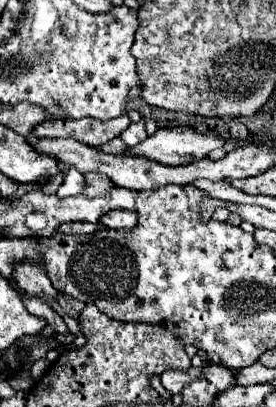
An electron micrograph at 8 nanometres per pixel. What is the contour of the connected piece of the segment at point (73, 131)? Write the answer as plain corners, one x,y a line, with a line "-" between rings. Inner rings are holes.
120,115
108,121
96,121
92,117
84,117
84,119
54,119
54,121
46,121
44,125
38,125
32,133
36,137
48,137
48,139
56,139
56,137
72,137
84,145
92,145
92,147
100,147
112,139
116,139
126,127
130,125
128,115

